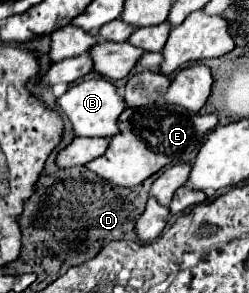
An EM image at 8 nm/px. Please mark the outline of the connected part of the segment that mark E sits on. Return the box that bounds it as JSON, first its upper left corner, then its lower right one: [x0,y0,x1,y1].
[86,103,216,187]

